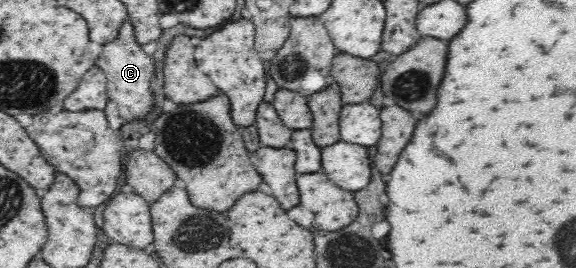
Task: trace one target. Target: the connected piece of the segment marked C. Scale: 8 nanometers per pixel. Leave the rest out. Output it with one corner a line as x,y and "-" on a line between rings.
129,21
121,25
117,37
106,43
102,51
96,65
106,73
107,95
109,95
109,99
117,101
121,117
139,119
139,117
147,115
153,105
151,77
155,75
154,59
141,51
141,45
135,41
133,27

